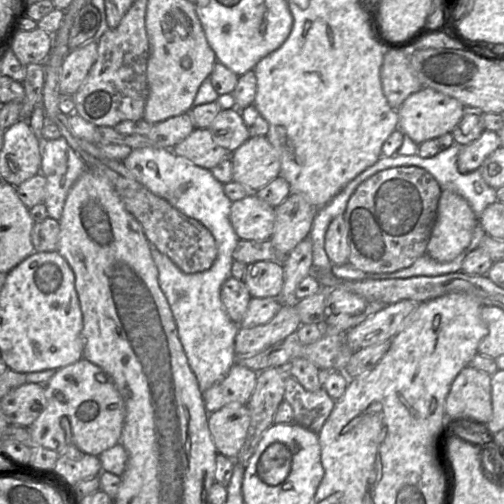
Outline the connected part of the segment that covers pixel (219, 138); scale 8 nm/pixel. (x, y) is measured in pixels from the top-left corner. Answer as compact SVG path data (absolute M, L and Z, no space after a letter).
M237 108L222 109L208 129L214 141L229 153L234 152L251 137Z

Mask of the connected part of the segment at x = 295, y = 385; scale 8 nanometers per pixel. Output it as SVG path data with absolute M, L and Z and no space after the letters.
M291 375L286 378L284 400L293 409L294 423L316 434L320 433L335 405L324 388L308 391Z

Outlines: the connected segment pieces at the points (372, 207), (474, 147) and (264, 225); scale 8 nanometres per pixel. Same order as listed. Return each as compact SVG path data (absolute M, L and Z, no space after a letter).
M418 166L388 168L363 181L343 214L350 247L348 262L366 273L392 273L411 266L426 254L441 192L434 176Z
M485 129L478 139L461 147L457 159L459 172L465 174L478 169L500 146L498 132Z
M251 193L232 203L230 221L242 240L269 240L274 229L275 208Z

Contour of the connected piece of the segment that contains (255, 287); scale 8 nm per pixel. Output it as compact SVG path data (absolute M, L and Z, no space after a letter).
M264 260L248 264L244 283L254 298L280 297L284 285L282 261Z

